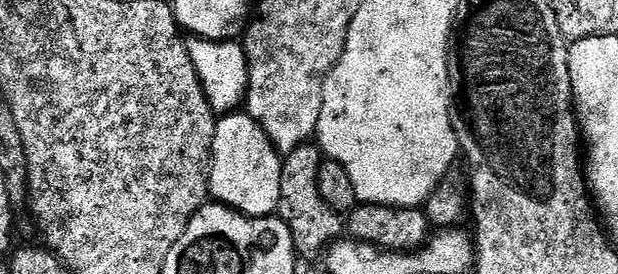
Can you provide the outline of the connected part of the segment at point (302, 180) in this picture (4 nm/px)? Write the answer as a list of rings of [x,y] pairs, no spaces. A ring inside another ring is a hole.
[[[306,143],[288,153],[281,167],[281,194],[277,213],[291,231],[293,246],[301,255],[317,252],[320,254],[343,233],[342,216],[321,198],[317,180],[321,174],[322,164],[323,154],[320,148],[316,144]]]

